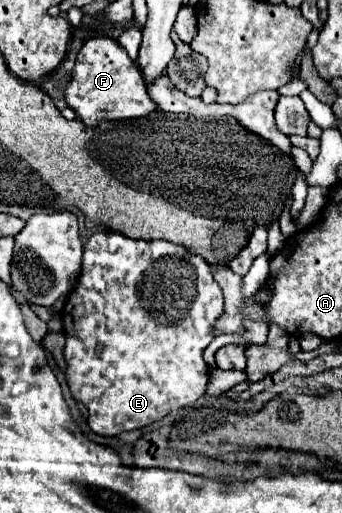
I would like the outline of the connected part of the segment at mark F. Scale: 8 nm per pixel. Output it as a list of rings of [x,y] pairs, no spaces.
[[[92,37],[84,43],[76,57],[72,79],[64,91],[64,97],[66,103],[76,111],[78,119],[88,127],[96,127],[98,121],[146,117],[148,113],[156,111],[146,87],[142,87],[138,65],[128,57],[126,49],[110,37]]]

